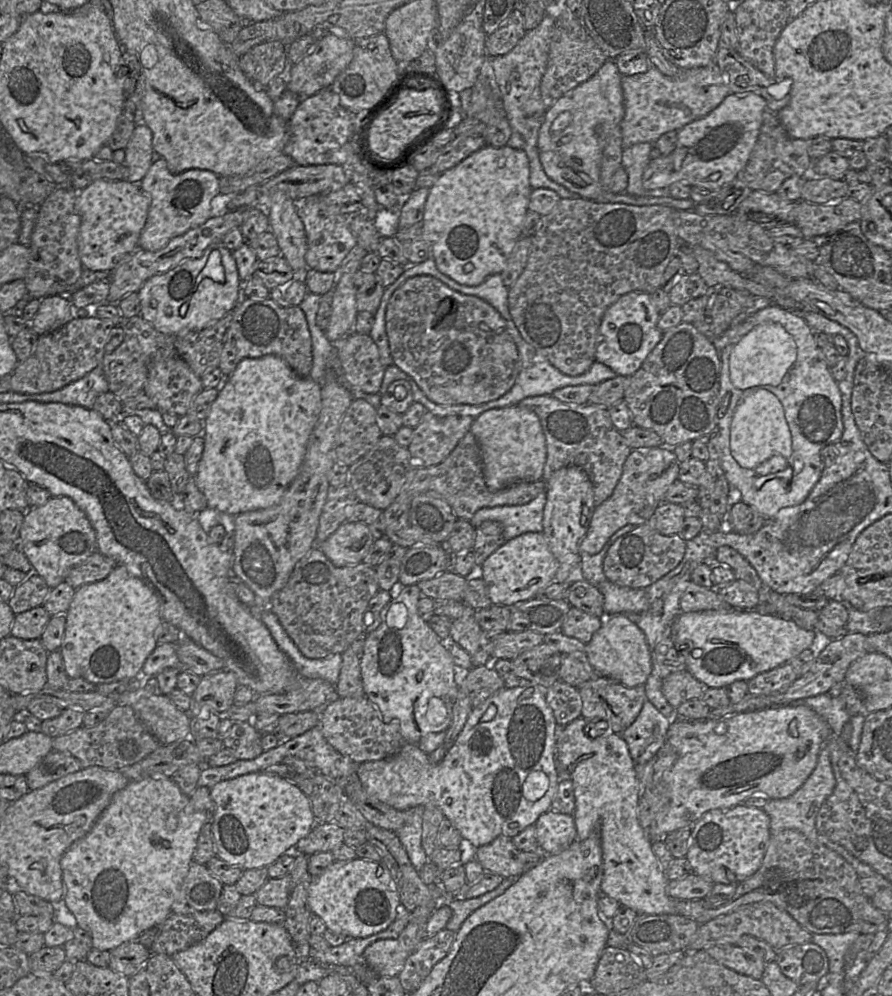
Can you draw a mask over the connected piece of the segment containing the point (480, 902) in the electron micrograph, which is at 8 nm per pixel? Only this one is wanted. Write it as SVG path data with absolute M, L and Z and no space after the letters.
M505 877L498 887L481 896L470 899L453 899L446 902L452 909L452 916L446 925L446 929L457 932L471 913L502 894L518 877Z

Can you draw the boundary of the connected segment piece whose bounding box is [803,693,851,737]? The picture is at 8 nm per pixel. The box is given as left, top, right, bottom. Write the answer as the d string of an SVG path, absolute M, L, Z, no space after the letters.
M824 693L803 699L803 704L813 709L826 720L834 736L841 737L844 725L850 721L851 715L840 696L831 697L828 693Z

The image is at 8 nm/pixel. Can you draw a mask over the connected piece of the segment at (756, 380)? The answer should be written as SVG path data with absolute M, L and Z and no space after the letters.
M775 322L755 326L734 344L729 356L729 371L732 384L738 389L777 386L796 360L797 347L793 337Z

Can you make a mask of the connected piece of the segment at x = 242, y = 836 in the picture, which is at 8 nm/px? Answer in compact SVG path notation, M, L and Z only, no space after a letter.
M262 772L240 775L218 782L210 789L210 795L213 800L213 813L210 820L216 856L243 871L268 867L279 856L294 849L297 842L305 838L316 824L307 796L295 784L278 775Z

